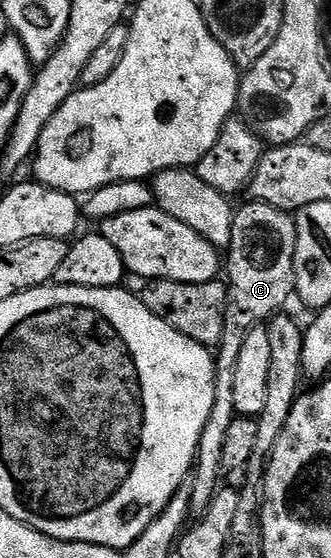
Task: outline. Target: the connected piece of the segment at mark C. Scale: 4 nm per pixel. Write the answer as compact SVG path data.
M245 202L233 214L231 242L227 249L227 314L223 322L223 338L215 348L217 365L217 389L215 406L207 417L207 426L199 438L195 469L191 474L189 510L200 518L217 497L223 480L223 446L227 439L227 429L238 415L235 410L235 370L243 342L251 330L262 327L282 311L281 308L295 296L295 242L297 241L297 222L290 213L275 206Z

